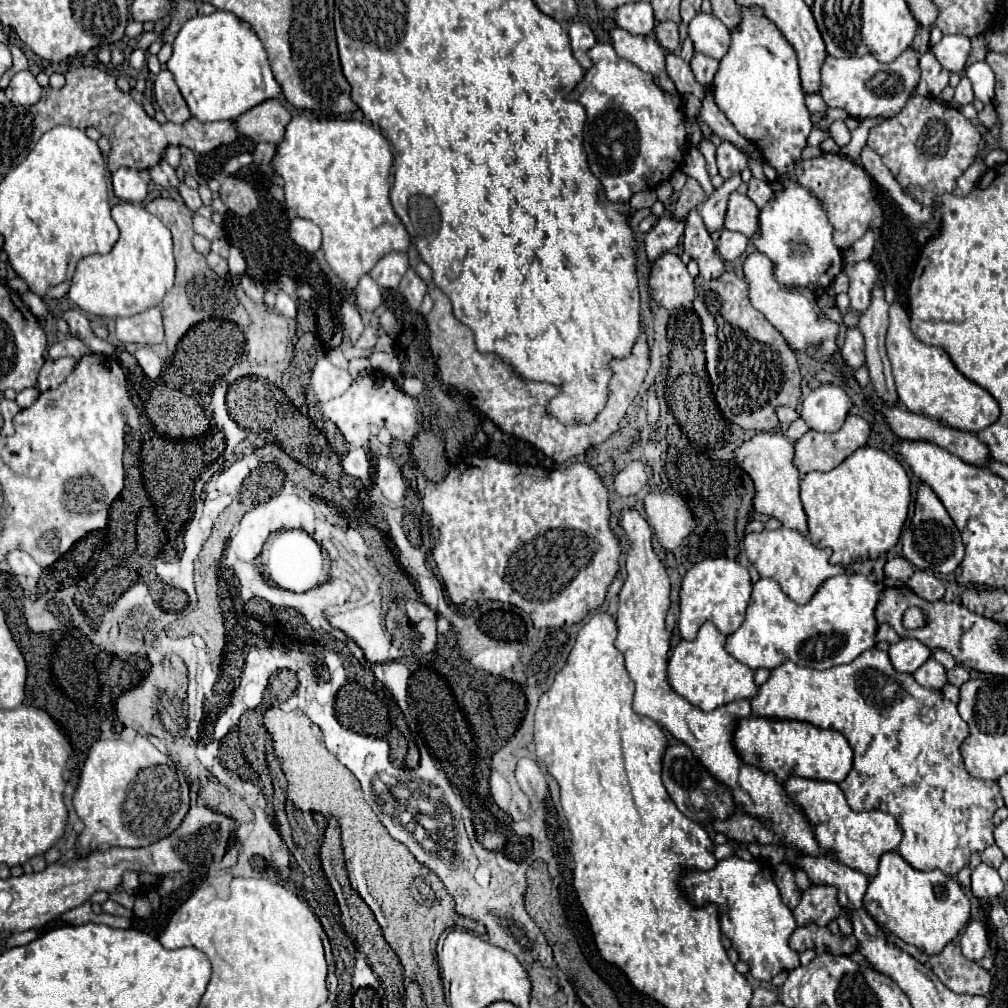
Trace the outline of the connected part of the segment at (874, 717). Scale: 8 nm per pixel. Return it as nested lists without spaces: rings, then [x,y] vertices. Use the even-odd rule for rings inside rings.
[[[869,648],[853,662],[833,666],[823,672],[801,668],[787,660],[771,672],[769,680],[759,688],[759,694],[751,700],[751,704],[755,716],[805,720],[815,726],[839,730],[847,738],[853,748],[853,768],[839,788],[845,792],[851,810],[883,810],[895,816],[897,824],[903,828],[899,854],[915,870],[927,872],[939,868],[947,876],[957,876],[957,872],[969,864],[973,852],[981,854],[995,842],[995,824],[991,818],[1001,806],[1001,794],[997,782],[977,780],[969,776],[963,766],[959,746],[969,734],[965,720],[959,716],[957,706],[949,702],[941,690],[923,688],[911,674],[899,674],[891,666],[887,652]]]

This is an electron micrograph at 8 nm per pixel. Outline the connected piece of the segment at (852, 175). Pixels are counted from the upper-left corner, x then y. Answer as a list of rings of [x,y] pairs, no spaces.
[[[821,154],[811,160],[793,162],[787,168],[785,176],[789,180],[795,180],[809,192],[813,192],[813,196],[821,202],[823,210],[827,212],[827,220],[835,230],[833,240],[835,240],[835,246],[839,246],[839,250],[853,246],[853,242],[857,242],[867,232],[869,226],[877,230],[883,226],[883,212],[881,212],[881,206],[875,202],[871,178],[861,166],[845,160],[843,156]]]

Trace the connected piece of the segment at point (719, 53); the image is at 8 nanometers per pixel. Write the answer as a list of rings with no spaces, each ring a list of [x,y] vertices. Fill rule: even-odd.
[[[697,14],[689,22],[689,38],[695,44],[695,52],[721,60],[731,44],[731,34],[713,14]]]

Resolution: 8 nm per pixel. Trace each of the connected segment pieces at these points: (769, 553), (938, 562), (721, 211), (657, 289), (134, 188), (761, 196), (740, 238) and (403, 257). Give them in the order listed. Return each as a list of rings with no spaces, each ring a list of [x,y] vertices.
[[[791,528],[745,534],[743,546],[749,562],[757,568],[757,572],[763,578],[773,578],[781,586],[781,590],[797,604],[807,604],[813,592],[817,592],[817,588],[821,586],[821,580],[845,572],[845,568],[829,564],[829,556],[831,556],[829,548],[817,548],[805,534]]]
[[[921,484],[917,490],[915,516],[913,516],[913,522],[903,530],[901,542],[903,542],[903,554],[913,566],[921,570],[939,572],[939,574],[951,574],[961,564],[965,554],[959,530],[955,528],[941,500],[935,496],[935,492],[927,484]]]
[[[731,176],[729,180],[723,182],[721,188],[717,188],[699,208],[699,216],[707,228],[709,234],[719,232],[723,228],[723,220],[725,220],[725,204],[729,198],[729,192],[733,192],[737,186],[741,184],[741,176]]]
[[[663,252],[651,262],[649,288],[653,300],[665,310],[690,308],[695,298],[693,278],[687,266],[673,252]]]
[[[119,168],[113,174],[113,192],[123,202],[143,202],[147,196],[147,182],[141,180],[133,168]]]
[[[751,178],[749,180],[749,192],[747,192],[747,196],[757,204],[757,208],[763,208],[773,198],[773,190],[771,190],[769,182],[759,180],[759,178]]]
[[[723,230],[719,240],[717,240],[717,250],[719,250],[719,256],[725,260],[725,262],[731,262],[735,258],[739,258],[745,248],[747,248],[747,242],[749,238],[741,232],[731,232],[731,230]]]
[[[393,252],[393,254],[387,254],[383,256],[375,266],[373,270],[369,272],[369,276],[381,286],[381,288],[397,288],[399,286],[399,280],[401,276],[407,272],[409,268],[409,260],[407,260],[407,254],[399,254],[399,252]]]

